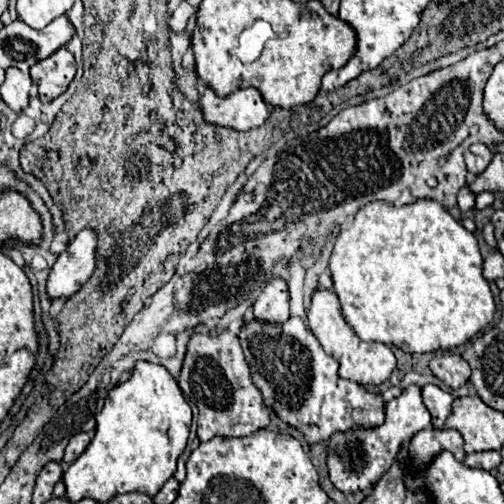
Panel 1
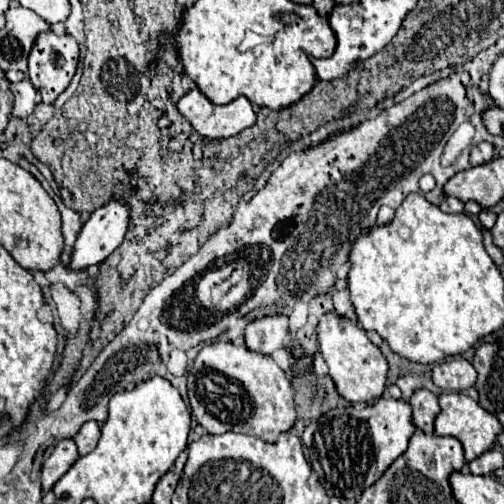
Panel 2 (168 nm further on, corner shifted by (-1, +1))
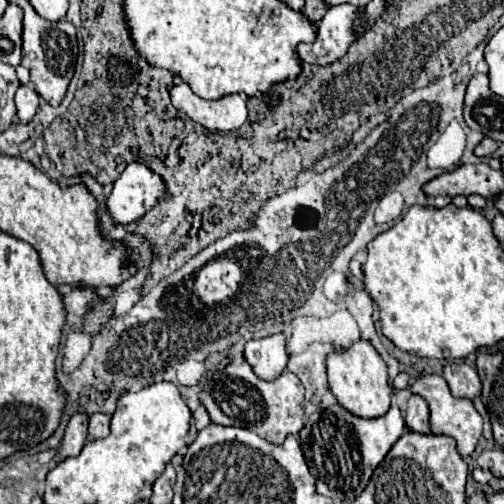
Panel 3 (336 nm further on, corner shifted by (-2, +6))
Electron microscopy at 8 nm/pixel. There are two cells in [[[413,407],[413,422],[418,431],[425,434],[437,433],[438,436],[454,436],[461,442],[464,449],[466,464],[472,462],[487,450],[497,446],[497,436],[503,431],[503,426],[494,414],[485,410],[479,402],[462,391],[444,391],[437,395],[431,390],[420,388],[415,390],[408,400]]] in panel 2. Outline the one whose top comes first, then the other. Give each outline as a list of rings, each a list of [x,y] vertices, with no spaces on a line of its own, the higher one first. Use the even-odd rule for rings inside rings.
[[[420,388],[415,390],[408,402],[413,407],[413,422],[418,431],[434,434],[435,418],[441,413],[438,395],[426,388]]]
[[[444,391],[438,395],[438,401],[439,406],[441,406],[441,413],[435,418],[434,433],[437,433],[438,436],[457,438],[463,445],[466,464],[497,446],[497,436],[503,431],[503,426],[496,416],[485,410],[479,402],[462,391]]]

